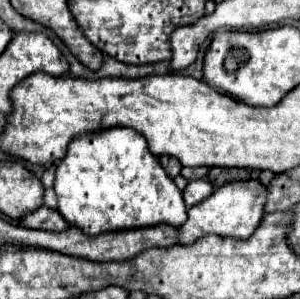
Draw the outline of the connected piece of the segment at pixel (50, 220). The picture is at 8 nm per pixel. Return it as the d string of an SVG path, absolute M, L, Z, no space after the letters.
M39 207L37 211L27 213L19 221L29 229L43 229L43 231L63 231L69 227L67 221L63 221L63 217L59 217L59 213L49 207Z

